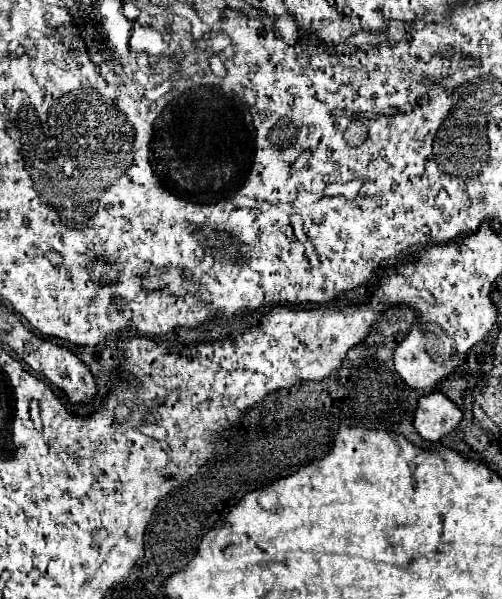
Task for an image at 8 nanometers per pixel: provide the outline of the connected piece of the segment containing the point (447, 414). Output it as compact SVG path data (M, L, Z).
M442 392L422 396L414 412L414 428L426 440L440 440L444 434L452 432L460 424L460 420L460 408Z

